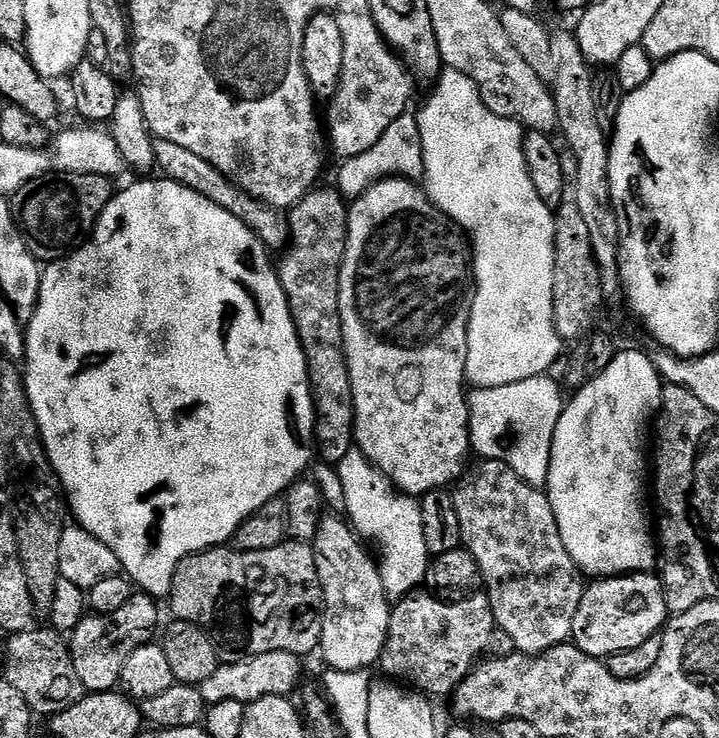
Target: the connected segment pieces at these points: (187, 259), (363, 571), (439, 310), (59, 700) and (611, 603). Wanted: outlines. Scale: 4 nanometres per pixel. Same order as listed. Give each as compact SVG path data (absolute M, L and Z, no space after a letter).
M152 178L141 179L144 180L141 184L132 184L125 192L117 191L106 206L104 213L96 219L96 229L92 231L91 236L76 251L69 252L63 260L51 261L43 269L40 277L38 302L28 327L28 337L24 347L22 375L24 377L24 388L28 392L28 401L32 407L34 418L38 422L38 430L48 455L48 461L52 463L52 469L55 470L57 478L60 479L60 486L63 495L66 497L66 504L71 515L72 512L76 515L75 523L79 527L85 528L90 534L94 534L94 538L98 538L98 542L106 542L106 546L110 546L110 550L114 550L114 554L118 554L118 562L123 575L127 576L143 595L153 598L161 598L160 596L168 598L172 595L172 579L176 573L176 567L186 557L192 556L196 552L204 552L208 548L227 545L235 537L238 526L242 526L242 522L246 522L246 518L250 518L250 514L262 510L262 506L266 506L266 502L283 497L289 486L295 484L307 473L304 471L311 466L312 456L314 460L316 405L312 402L312 387L308 381L306 354L300 345L300 339L286 302L286 294L280 285L277 269L274 267L273 261L272 264L268 261L270 253L265 248L264 243L244 223L238 218L234 218L234 214L222 210L222 206L214 206L214 202L210 202L210 198L202 198L202 194L194 194L194 190L186 190L186 186L167 178L148 179Z
M325 515L311 545L316 551L322 593L319 655L324 655L327 667L333 672L363 672L371 669L371 664L375 665L384 653L392 617L390 601L384 597L382 590L377 561L368 557L361 537L356 535L348 520L339 515Z
M399 178L379 180L351 201L348 209L348 241L340 262L338 298L344 357L350 374L352 405L356 411L354 444L372 465L409 496L420 498L425 493L451 485L460 479L469 463L472 435L468 432L468 397L464 371L468 353L468 310L473 291L472 254L466 233L445 212L438 210L438 206L432 204L427 191L419 183Z
M45 628L37 632L13 632L7 637L8 649L4 652L2 676L10 686L14 686L14 690L18 690L18 694L22 694L37 717L51 718L74 706L74 702L81 700L86 693L82 678L78 678L78 670L74 670L72 649L65 637L55 630Z
M634 572L600 578L584 589L584 597L574 614L570 640L588 656L607 658L622 650L642 646L646 638L657 635L665 627L669 616L659 575Z

